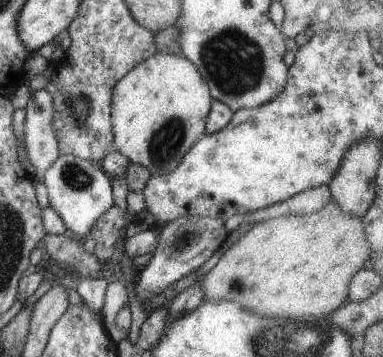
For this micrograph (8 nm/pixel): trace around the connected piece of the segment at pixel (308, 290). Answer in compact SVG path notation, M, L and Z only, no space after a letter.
M331 199L316 212L288 214L256 222L220 256L218 263L200 278L202 302L234 302L256 316L272 318L326 316L346 302L350 278L358 270L362 270L366 260L366 236L362 218L344 214L340 206Z

